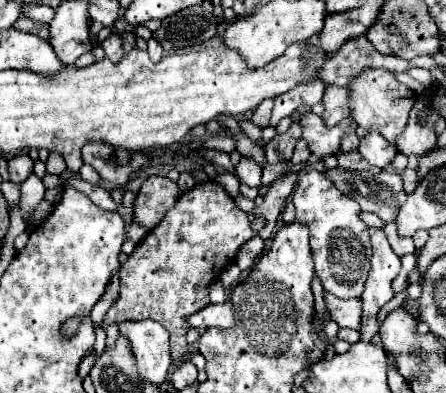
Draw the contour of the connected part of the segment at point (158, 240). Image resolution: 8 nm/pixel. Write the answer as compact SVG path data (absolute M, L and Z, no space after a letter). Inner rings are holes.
M288 170L284 174L284 178L276 180L270 188L266 188L262 206L256 206L252 212L242 212L234 204L232 196L220 184L212 184L212 180L208 180L206 184L198 184L192 190L184 192L178 198L178 202L174 204L174 208L168 210L164 220L152 232L148 232L148 236L136 246L136 250L122 264L122 268L120 268L120 296L114 302L114 306L108 310L102 328L106 328L112 322L124 322L124 320L146 320L146 318L156 320L170 332L172 360L184 360L188 356L188 342L186 342L186 330L190 328L188 322L186 322L188 314L194 314L196 310L202 310L208 304L208 284L216 276L220 276L222 268L226 268L234 260L238 248L246 240L256 236L252 232L252 224L250 224L252 218L264 216L266 226L258 232L258 236L260 238L270 238L272 236L272 232L276 228L276 222L278 222L278 216L280 216L288 196L292 194L294 186L296 186L296 172Z

